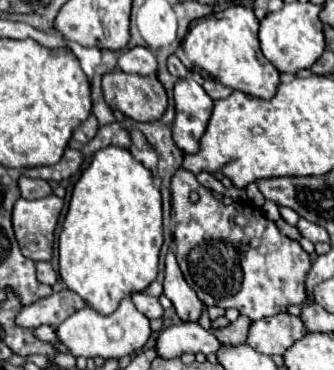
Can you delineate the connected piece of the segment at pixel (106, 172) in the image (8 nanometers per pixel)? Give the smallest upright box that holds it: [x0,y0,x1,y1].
[59,145,163,315]

